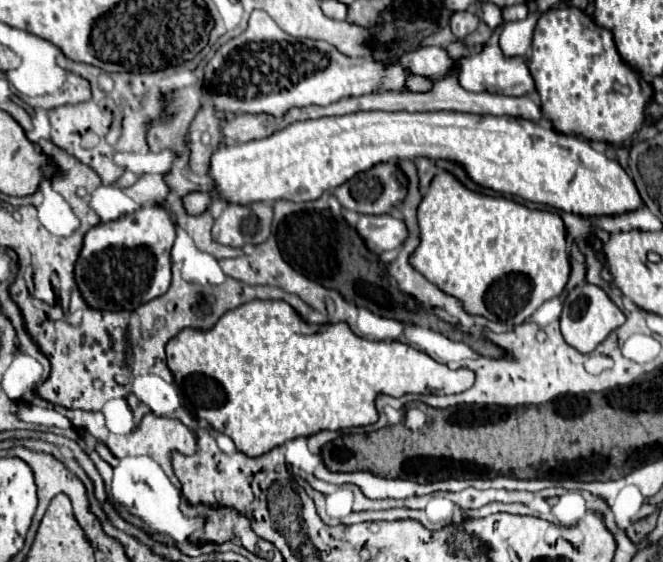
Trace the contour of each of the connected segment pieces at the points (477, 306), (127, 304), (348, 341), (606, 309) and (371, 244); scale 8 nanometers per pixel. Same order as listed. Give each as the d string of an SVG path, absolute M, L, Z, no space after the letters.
M437 171L429 191L419 203L417 223L421 243L409 257L411 265L443 293L461 301L469 315L507 325L521 325L539 305L561 295L567 285L571 265L565 253L565 227L557 213L531 211L511 199L473 193L449 173Z
M159 205L141 207L139 211L111 221L107 225L95 225L85 233L81 253L75 263L75 283L85 299L87 307L97 311L135 311L139 305L161 297L171 285L171 247L175 241L177 225L173 223L167 209Z
M249 301L233 311L227 311L209 331L201 331L201 329L183 329L179 335L175 335L167 345L165 345L165 355L167 355L167 367L173 373L175 385L179 389L179 393L193 405L195 413L199 419L205 419L215 431L225 433L227 437L233 439L235 447L249 455L249 457L259 457L267 451L271 451L277 445L283 445L289 439L297 439L297 437L309 437L317 431L329 429L329 431L337 431L337 429L345 429L345 427L361 427L361 425L373 425L375 423L375 397L377 393L387 393L391 397L401 397L407 393L439 393L439 395L451 395L451 393L461 393L467 391L473 381L475 375L469 369L457 369L451 371L445 365L433 361L427 353L415 351L399 341L369 341L363 337L357 337L347 323L337 323L337 325L307 325L293 309L291 305L287 305L285 301Z
M591 283L575 287L565 297L563 313L561 313L561 333L563 339L579 353L591 353L601 341L605 341L605 337L611 331L615 331L623 323L625 323L625 315L619 311L619 307L605 295L605 291L601 291Z
M359 215L355 229L375 257L399 249L407 239L407 227L391 215Z

